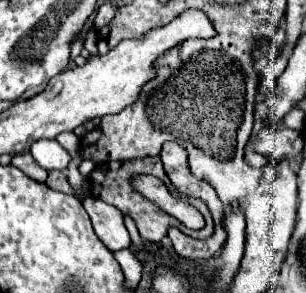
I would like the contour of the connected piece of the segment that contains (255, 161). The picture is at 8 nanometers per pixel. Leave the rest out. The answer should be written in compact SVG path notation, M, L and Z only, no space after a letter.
M247 146L247 152L245 152L245 160L247 164L253 168L263 168L268 163L268 159L263 160L263 155L255 152L251 146Z

